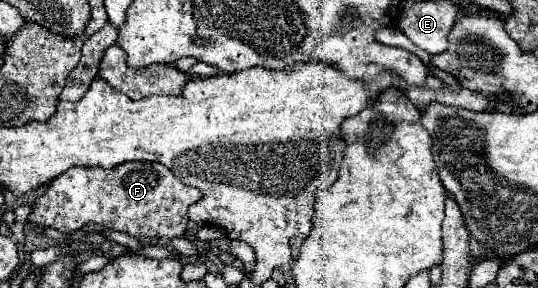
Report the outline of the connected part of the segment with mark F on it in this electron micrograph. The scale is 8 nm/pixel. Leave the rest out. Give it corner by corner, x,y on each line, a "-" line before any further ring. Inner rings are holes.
134,160
110,170
76,166
52,180
48,192
36,200
28,220
36,226
52,226
62,234
72,234
84,224
100,224
136,238
174,238
186,230
188,208
200,198
198,188
186,186
164,164

